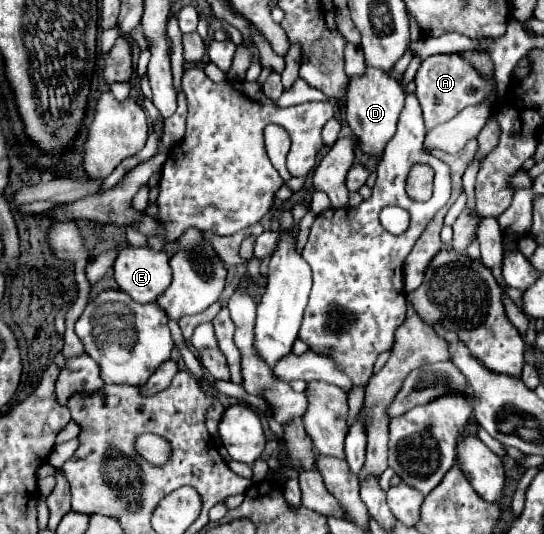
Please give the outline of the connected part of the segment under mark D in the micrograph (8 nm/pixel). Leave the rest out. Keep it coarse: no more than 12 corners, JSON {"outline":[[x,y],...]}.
{"outline":[[391,73],[351,77],[347,125],[381,157],[405,93]]}

